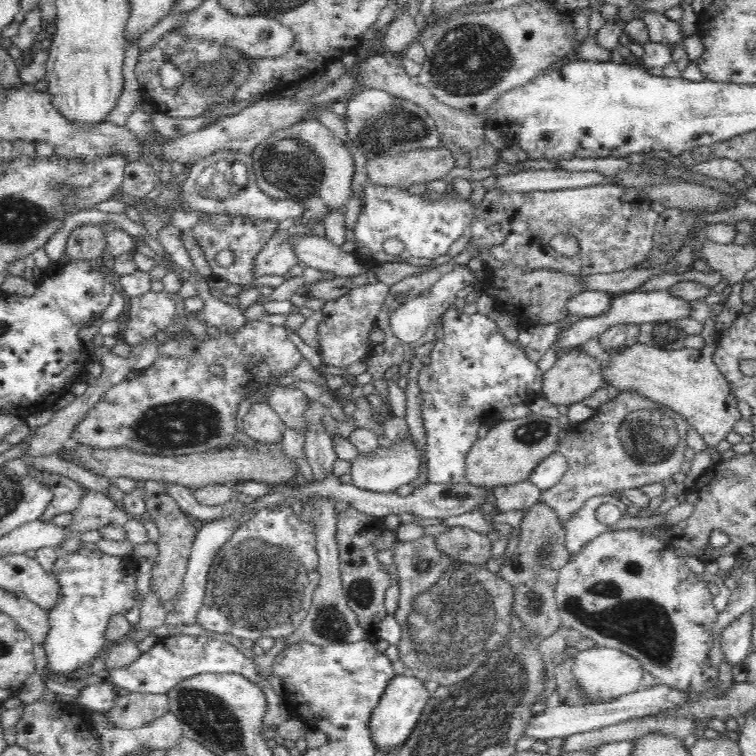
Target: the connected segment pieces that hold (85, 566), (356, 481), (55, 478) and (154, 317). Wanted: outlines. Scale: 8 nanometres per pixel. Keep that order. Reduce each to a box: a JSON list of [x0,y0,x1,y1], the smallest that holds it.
[[43,546,140,678],[351,437,420,493],[28,466,86,522],[125,291,176,346]]

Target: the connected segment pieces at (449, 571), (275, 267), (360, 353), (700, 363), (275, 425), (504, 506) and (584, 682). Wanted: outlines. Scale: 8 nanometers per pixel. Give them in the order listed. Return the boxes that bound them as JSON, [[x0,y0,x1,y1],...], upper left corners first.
[[394,535,515,686],[254,222,314,278],[318,282,389,369],[602,341,741,447],[242,403,286,443],[492,478,541,512],[572,646,643,704]]

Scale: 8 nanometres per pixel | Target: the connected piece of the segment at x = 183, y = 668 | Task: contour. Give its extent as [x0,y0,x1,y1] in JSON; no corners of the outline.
[104,635,262,694]

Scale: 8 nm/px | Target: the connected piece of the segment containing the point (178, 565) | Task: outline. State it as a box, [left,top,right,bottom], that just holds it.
[144,480,200,606]

